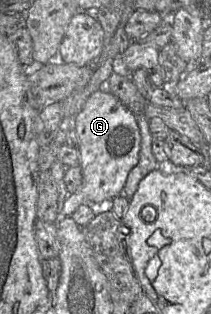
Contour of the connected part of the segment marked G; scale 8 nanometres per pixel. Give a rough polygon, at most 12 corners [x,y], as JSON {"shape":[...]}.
{"shape":[[108,89],[73,119],[83,181],[60,218],[123,194],[135,115]]}

